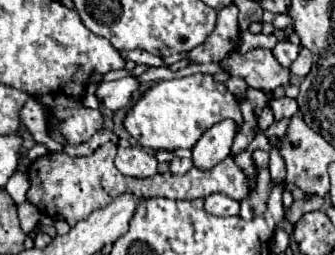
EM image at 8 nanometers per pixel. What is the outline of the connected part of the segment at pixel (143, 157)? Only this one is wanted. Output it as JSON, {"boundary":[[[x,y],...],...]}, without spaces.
{"boundary":[[[118,148],[118,154],[114,158],[116,168],[124,174],[124,176],[136,176],[136,178],[148,178],[154,176],[158,172],[158,162],[152,156],[152,150],[144,150],[144,148]]]}

